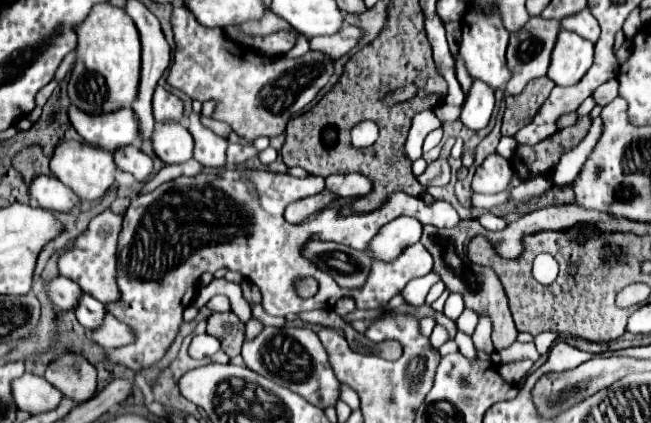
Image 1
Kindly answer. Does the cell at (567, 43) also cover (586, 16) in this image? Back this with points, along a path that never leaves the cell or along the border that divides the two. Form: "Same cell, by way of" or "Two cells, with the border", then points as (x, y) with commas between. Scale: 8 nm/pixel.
Two cells, with the border (561, 29), (573, 31), (574, 33), (580, 35), (580, 37), (583, 37), (584, 39), (587, 39), (588, 41), (591, 41), (593, 44), (595, 44)

